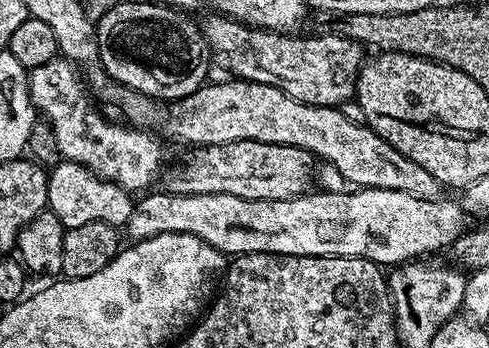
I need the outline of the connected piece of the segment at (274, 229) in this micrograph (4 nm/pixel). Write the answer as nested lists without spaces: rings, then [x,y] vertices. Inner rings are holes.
[[[166,189],[145,194],[144,200],[135,204],[132,216],[126,224],[129,240],[149,239],[164,231],[181,231],[196,235],[202,241],[214,245],[225,257],[249,255],[250,253],[274,253],[294,257],[350,257],[369,259],[372,263],[399,265],[428,257],[431,251],[451,248],[465,234],[466,212],[455,198],[419,199],[410,193],[394,189],[359,189],[325,191],[312,189],[293,199],[247,199],[230,193],[202,193],[201,195],[175,195]]]

